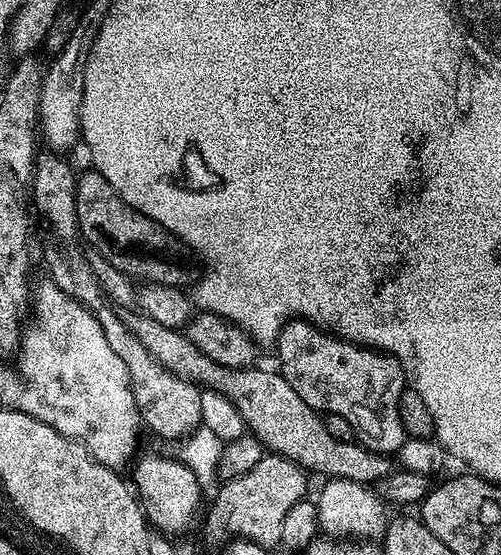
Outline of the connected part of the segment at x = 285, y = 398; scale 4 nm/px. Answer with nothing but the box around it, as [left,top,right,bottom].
[121,312,392,484]

